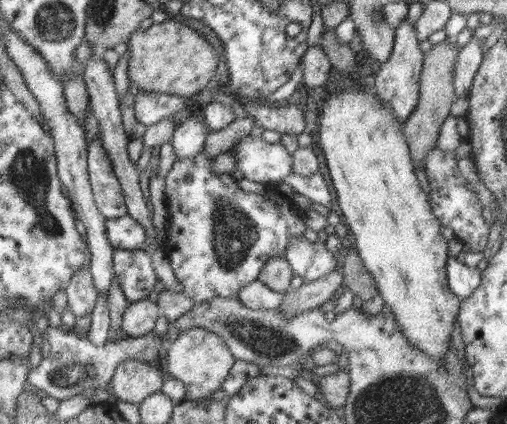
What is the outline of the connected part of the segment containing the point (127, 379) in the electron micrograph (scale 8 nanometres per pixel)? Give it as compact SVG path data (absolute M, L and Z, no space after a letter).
M128 358L115 369L111 380L112 392L119 400L139 407L145 398L162 387L165 377L158 364Z

